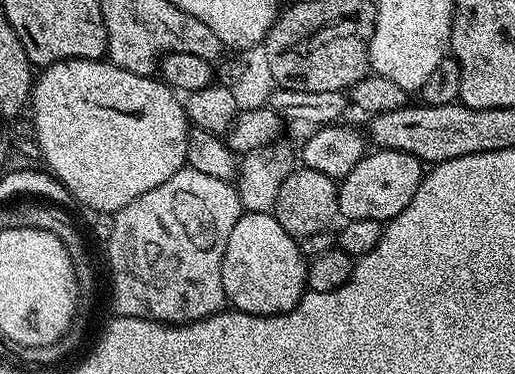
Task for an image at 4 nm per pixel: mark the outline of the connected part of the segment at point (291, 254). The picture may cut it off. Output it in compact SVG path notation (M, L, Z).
M241 212L238 223L234 223L234 231L230 231L230 239L226 239L226 251L222 255L222 287L231 308L259 317L285 313L303 299L307 279L306 258L300 253L297 238L285 231L276 216L272 213Z

